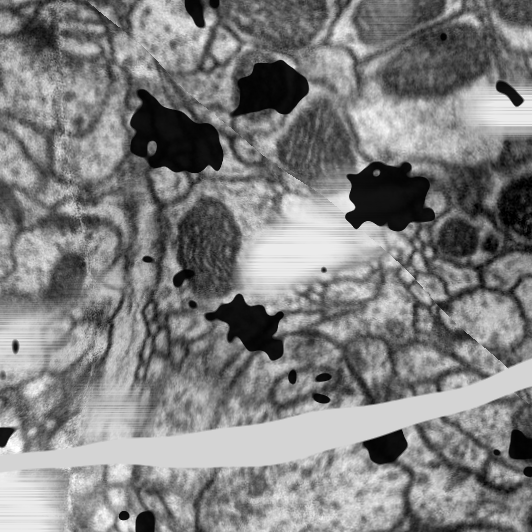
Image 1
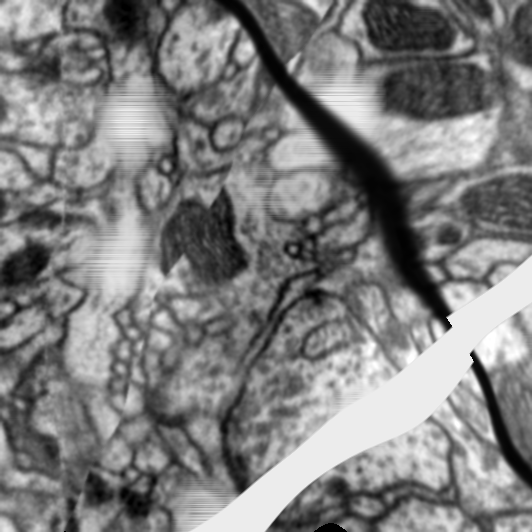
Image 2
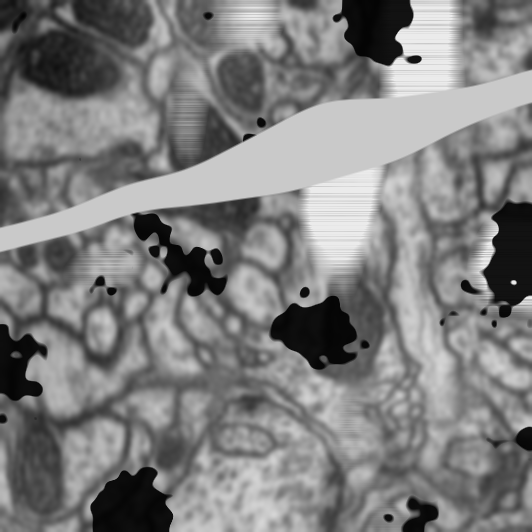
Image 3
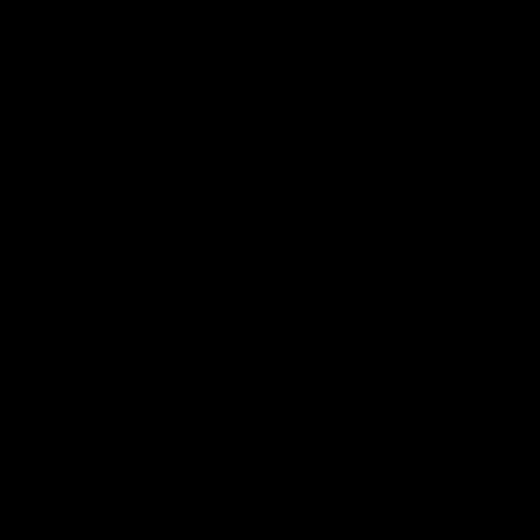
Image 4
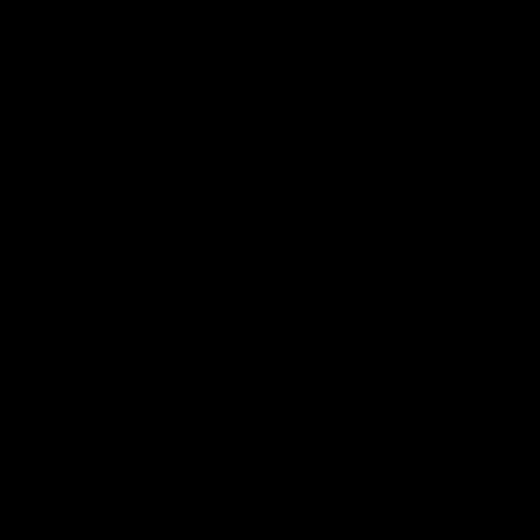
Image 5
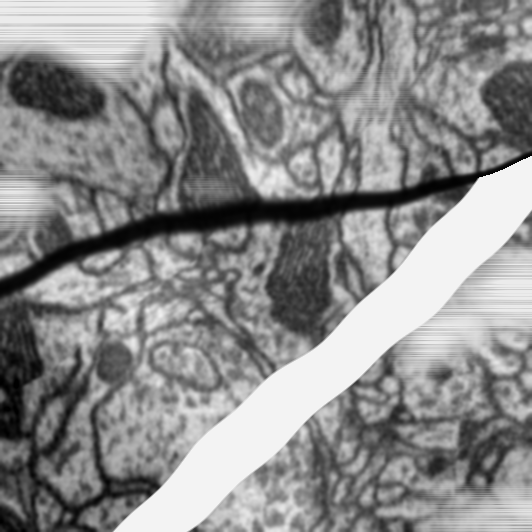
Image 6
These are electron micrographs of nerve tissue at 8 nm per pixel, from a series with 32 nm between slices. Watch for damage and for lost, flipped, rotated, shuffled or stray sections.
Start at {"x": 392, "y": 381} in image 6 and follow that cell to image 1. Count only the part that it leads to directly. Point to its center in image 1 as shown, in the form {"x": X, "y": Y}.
{"x": 181, "y": 413}

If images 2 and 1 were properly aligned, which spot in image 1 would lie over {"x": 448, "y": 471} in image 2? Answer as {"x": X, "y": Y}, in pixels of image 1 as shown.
{"x": 403, "y": 505}

